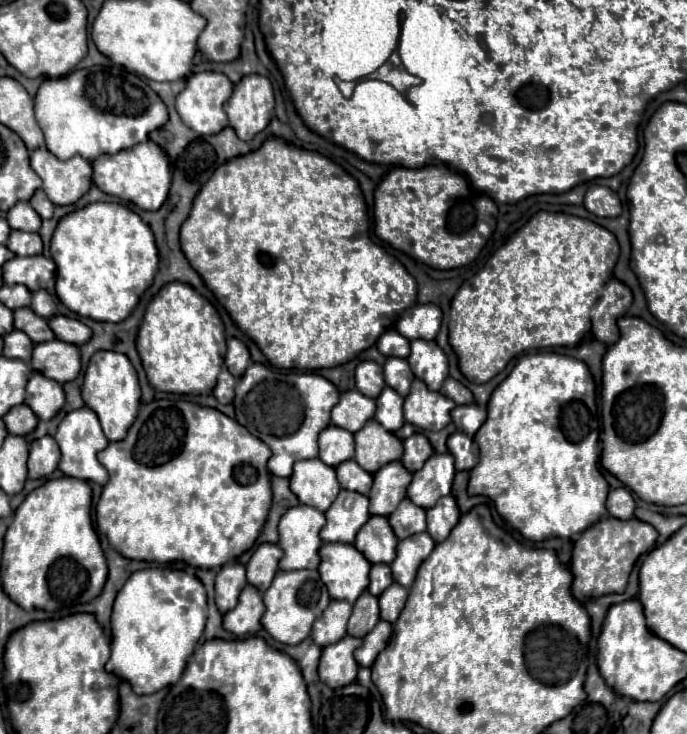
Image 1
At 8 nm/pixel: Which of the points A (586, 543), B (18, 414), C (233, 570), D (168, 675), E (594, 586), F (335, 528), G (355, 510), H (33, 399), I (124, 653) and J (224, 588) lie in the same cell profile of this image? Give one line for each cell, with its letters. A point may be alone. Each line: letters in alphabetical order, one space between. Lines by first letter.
A E
B
C J
D I
F G
H

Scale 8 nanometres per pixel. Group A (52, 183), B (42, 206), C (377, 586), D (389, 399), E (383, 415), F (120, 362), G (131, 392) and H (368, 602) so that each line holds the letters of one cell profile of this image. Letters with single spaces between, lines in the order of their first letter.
A
B
C
D E
F G
H

